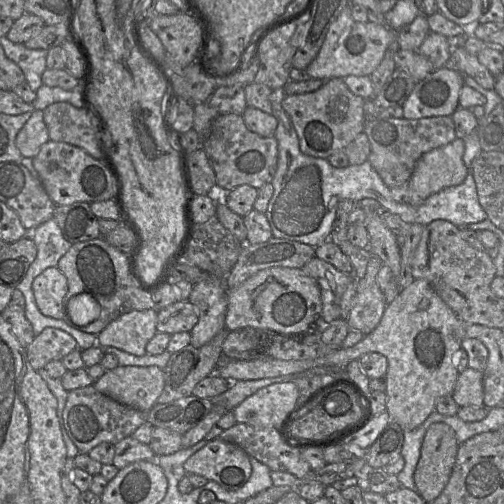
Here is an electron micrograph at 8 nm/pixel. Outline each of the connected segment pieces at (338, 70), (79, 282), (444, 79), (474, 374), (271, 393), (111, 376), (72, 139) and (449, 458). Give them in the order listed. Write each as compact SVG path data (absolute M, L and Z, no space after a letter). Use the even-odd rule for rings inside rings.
M352 3L330 25L316 58L306 72L313 79L329 80L347 76L370 76L381 63L390 45L396 45L396 31L374 22L357 22L351 16Z
M103 237L73 243L59 259L56 266L67 278L68 291L64 298L64 308L68 300L79 294L90 295L99 305L100 314L92 322L73 325L85 333L98 335L112 321L131 311L157 310L152 293L142 289L134 276L127 254L107 243Z
M455 67L434 69L416 83L402 104L403 117L420 119L452 116L459 108L460 90L464 85L464 75Z
M469 366L460 369L451 394L460 406L484 406L483 372Z
M277 382L260 388L233 410L236 423L256 428L279 428L298 401L299 390L293 382Z
M118 366L106 371L93 386L124 405L148 412L157 404L164 382L164 372L159 367Z
M55 102L43 110L43 115L51 141L77 146L100 159L100 126L83 108L68 102Z
M436 422L427 429L414 472L416 491L427 503L435 500L447 485L458 446L455 432L448 424Z

